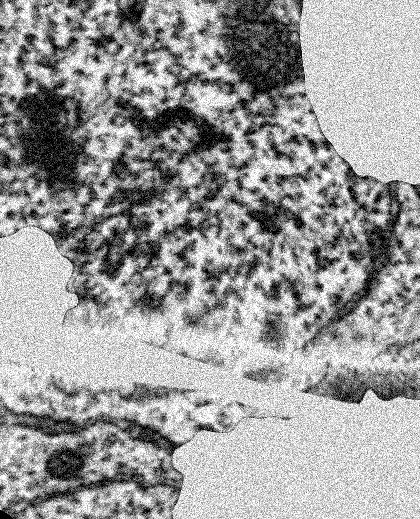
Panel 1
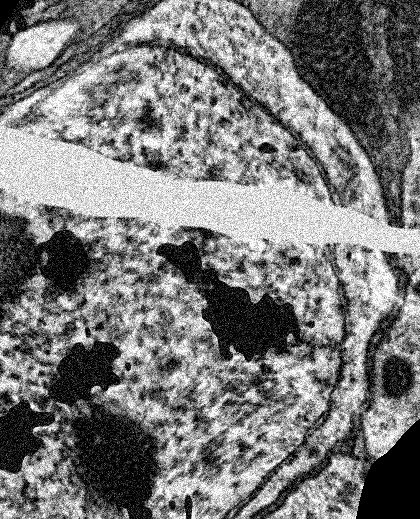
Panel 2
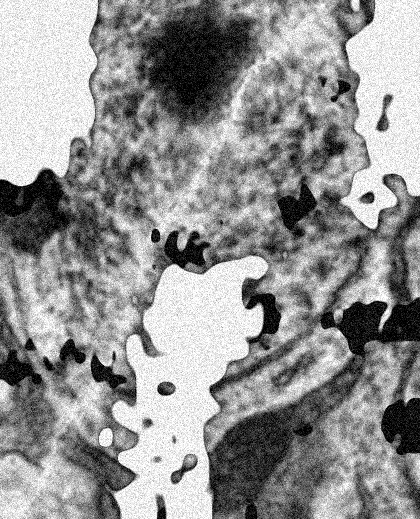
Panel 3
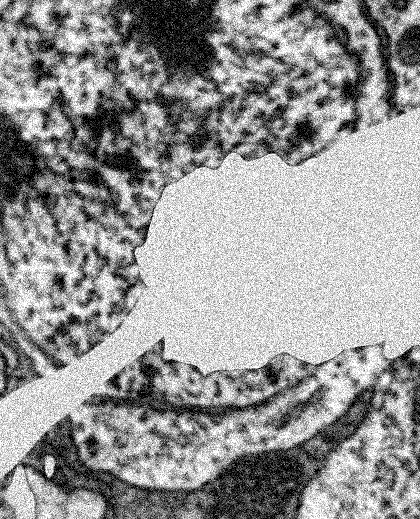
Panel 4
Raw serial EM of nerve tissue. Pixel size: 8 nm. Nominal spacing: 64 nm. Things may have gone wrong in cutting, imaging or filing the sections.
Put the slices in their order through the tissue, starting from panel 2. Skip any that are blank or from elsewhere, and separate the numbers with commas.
2, 3, 4, 1

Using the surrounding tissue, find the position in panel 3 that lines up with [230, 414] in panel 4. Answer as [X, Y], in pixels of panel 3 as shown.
[224, 386]

